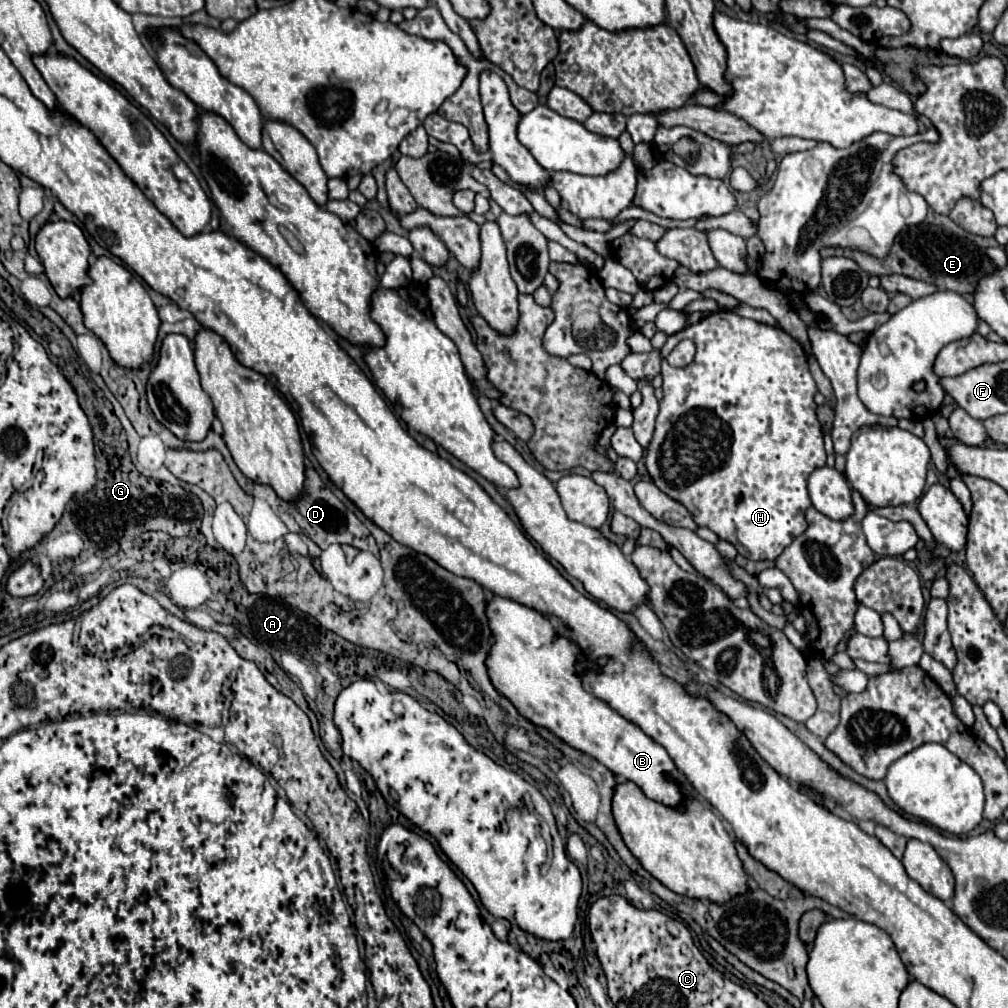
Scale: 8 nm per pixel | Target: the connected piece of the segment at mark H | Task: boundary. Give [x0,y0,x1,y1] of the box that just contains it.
[646,311,826,561]

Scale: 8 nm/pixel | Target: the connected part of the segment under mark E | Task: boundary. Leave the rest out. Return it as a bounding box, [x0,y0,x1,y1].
[820,223,996,295]

